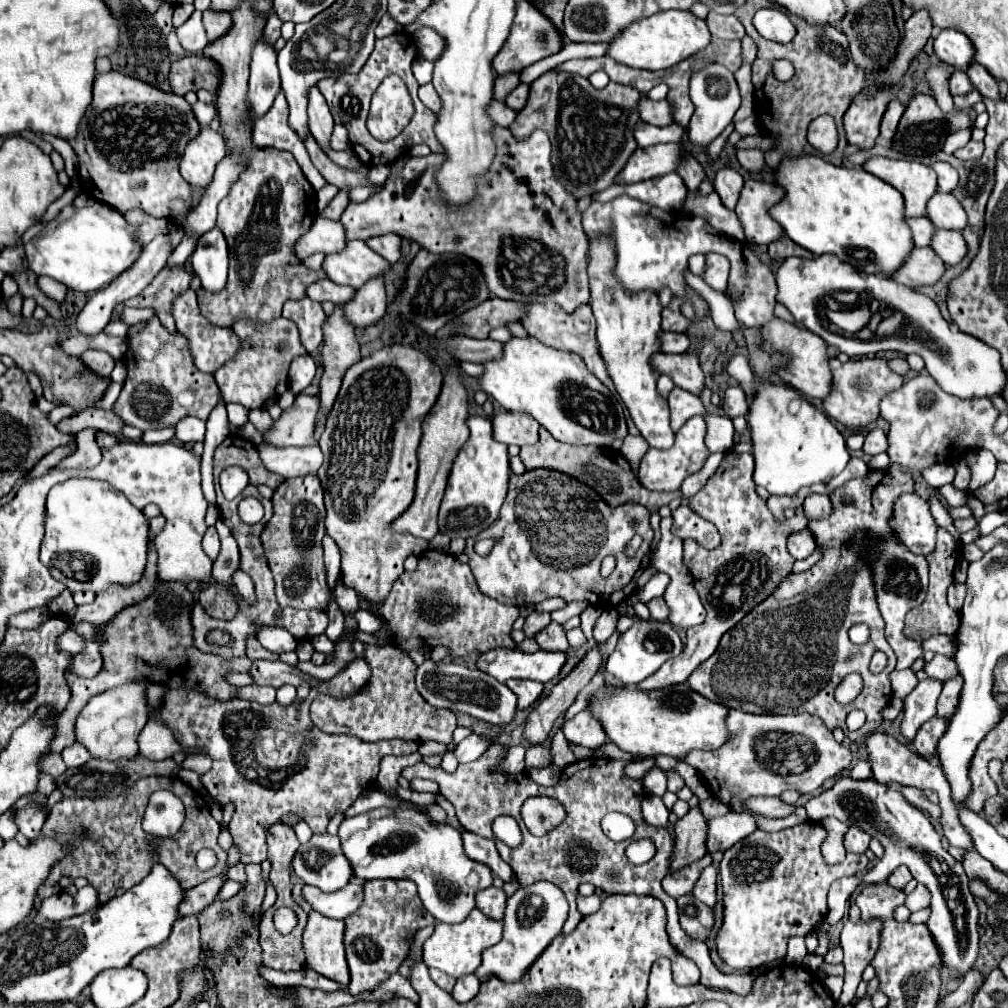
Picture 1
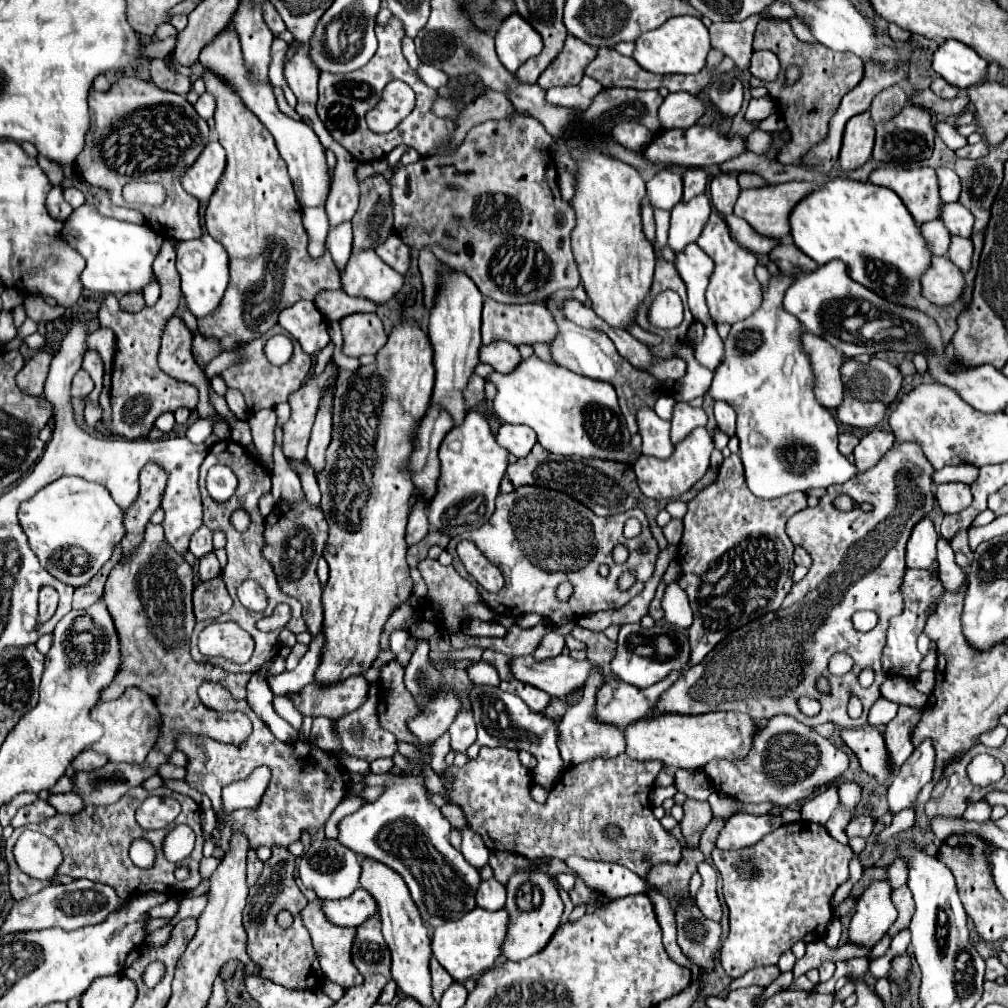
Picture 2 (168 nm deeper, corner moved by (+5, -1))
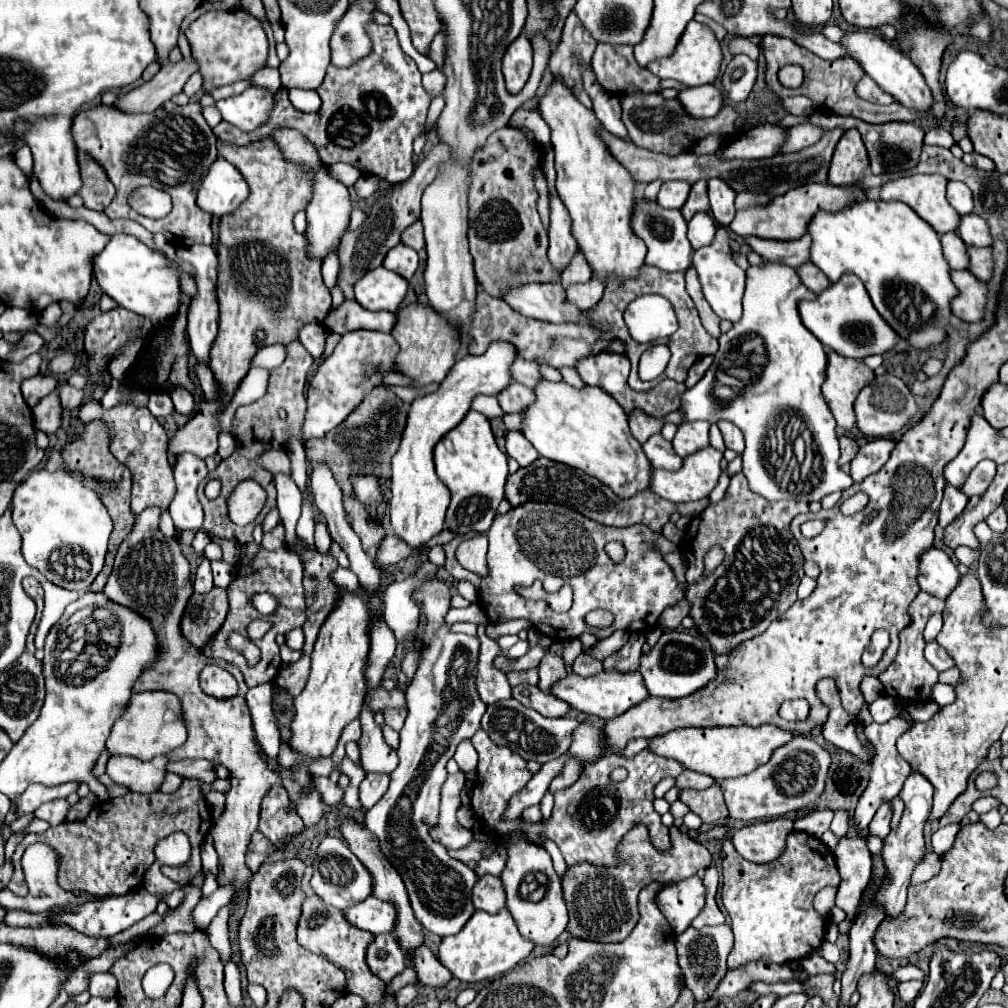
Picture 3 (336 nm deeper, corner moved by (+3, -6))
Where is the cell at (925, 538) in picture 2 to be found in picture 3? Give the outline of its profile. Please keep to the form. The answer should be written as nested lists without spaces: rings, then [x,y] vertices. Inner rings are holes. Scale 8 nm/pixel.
[[[932,547],[922,553],[918,583],[924,593],[932,593],[932,597],[946,599],[958,585],[958,581],[960,573],[944,551]]]

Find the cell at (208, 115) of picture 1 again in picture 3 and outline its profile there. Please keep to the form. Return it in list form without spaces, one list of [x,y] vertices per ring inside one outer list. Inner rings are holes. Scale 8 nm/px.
[[[250,87],[242,95],[218,101],[216,107],[220,109],[224,121],[236,125],[242,131],[252,131],[268,123],[274,103],[274,91],[268,91],[264,87]]]

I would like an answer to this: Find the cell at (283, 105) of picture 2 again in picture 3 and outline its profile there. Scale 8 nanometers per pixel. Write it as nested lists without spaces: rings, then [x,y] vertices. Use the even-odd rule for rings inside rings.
[[[368,23],[368,35],[372,51],[364,61],[348,69],[328,67],[318,95],[322,105],[316,113],[304,115],[294,109],[288,91],[280,93],[280,103],[270,112],[268,123],[251,133],[244,133],[226,121],[214,127],[216,137],[222,143],[244,147],[252,141],[272,137],[276,129],[296,129],[316,147],[320,161],[330,167],[332,163],[348,163],[366,175],[378,175],[396,185],[412,175],[412,141],[424,131],[426,113],[430,107],[430,95],[422,87],[422,75],[416,63],[400,49],[396,31],[392,25]]]

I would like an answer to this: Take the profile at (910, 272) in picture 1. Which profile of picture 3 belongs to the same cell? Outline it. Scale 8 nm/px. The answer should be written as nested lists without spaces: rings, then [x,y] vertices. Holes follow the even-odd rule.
[[[952,271],[952,281],[960,289],[960,295],[956,297],[956,301],[952,301],[952,313],[968,323],[982,321],[988,293],[986,283],[978,281],[968,271]]]

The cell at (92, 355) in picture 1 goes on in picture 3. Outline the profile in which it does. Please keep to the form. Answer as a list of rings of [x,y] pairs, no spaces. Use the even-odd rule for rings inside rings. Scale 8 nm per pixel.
[[[62,383],[60,385],[60,405],[62,409],[68,409],[68,411],[76,411],[80,405],[82,405],[82,397],[84,397],[84,391],[82,389],[76,389],[68,383]]]

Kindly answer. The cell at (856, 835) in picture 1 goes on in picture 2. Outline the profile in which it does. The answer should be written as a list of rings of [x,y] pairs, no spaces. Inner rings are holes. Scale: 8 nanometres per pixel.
[[[860,816],[860,818],[852,818],[850,824],[846,826],[846,834],[848,838],[854,838],[854,836],[862,836],[862,838],[868,838],[872,834],[872,828],[874,828],[874,818],[872,816]]]

